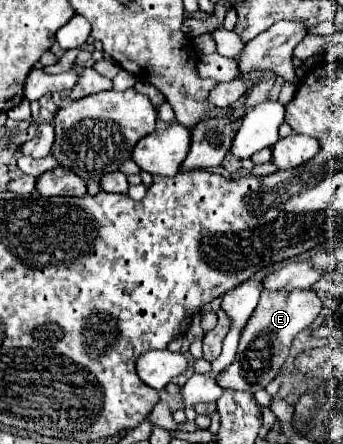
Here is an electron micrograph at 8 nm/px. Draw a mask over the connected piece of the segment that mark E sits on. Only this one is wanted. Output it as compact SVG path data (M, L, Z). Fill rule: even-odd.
M264 290L258 302L258 308L254 310L246 328L242 330L236 360L218 374L218 380L216 380L218 386L236 388L252 394L258 390L264 390L274 380L282 364L286 362L294 336L300 330L308 328L314 322L314 318L320 314L320 310L322 310L322 300L314 290L294 290L288 294ZM262 338L266 340L264 346L258 342Z

